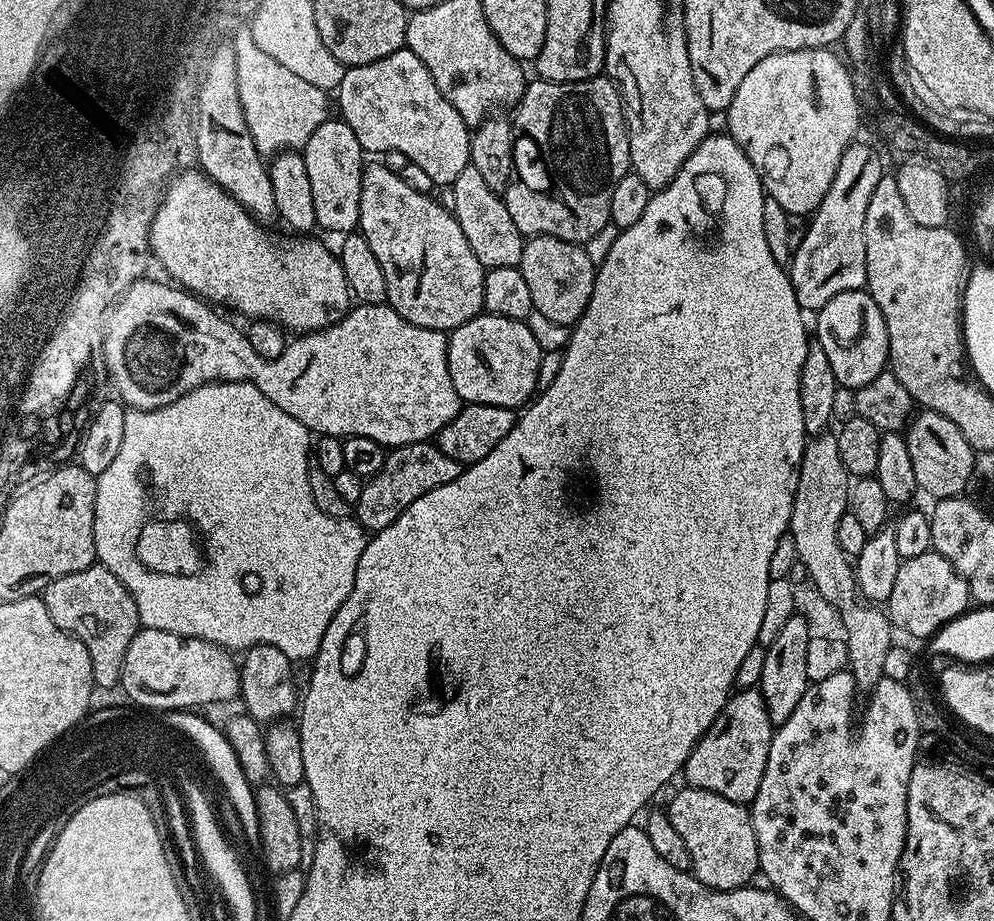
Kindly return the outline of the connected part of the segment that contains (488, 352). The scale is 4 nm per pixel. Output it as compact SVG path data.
M484 312L470 318L470 322L462 322L462 326L447 333L447 337L450 382L454 382L454 390L458 390L464 404L485 404L520 410L533 399L537 391L536 378L542 349L538 346L538 338L534 338L527 322Z

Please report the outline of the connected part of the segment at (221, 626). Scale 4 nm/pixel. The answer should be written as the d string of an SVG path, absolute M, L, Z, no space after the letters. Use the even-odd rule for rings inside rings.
M247 380L203 384L190 390L185 396L178 398L173 404L165 408L149 412L126 411L126 427L125 432L122 433L122 447L118 449L118 455L114 457L114 462L110 462L110 466L106 466L106 470L102 470L102 474L96 477L94 546L96 547L97 561L103 564L106 570L110 570L110 574L114 574L118 578L118 582L122 582L122 586L126 586L130 590L130 594L134 598L134 606L138 606L138 618L143 627L166 630L170 634L178 634L179 636L202 638L206 642L229 649L236 654L243 653L259 644L269 644L270 646L278 646L278 650L282 650L282 654L286 654L286 658L290 658L294 662L300 662L300 660L315 661L316 655L320 653L322 638L326 634L326 626L330 626L334 614L338 614L342 602L346 602L346 598L350 598L350 590L354 590L354 574L358 574L358 558L362 558L362 550L368 545L369 537L366 535L365 529L361 528L355 519L335 520L330 518L330 514L322 514L322 510L318 510L318 506L314 502L314 494L310 494L310 478L308 477L310 449L313 444L314 440L308 428L302 426L302 422L298 422L298 418L290 418L290 414L286 414L286 410L282 410L274 402L270 402L270 398L266 398L266 394L262 394L262 390L258 390L258 386L248 383Z

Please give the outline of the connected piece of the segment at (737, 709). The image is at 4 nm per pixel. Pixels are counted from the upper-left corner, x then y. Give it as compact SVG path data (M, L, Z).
M759 687L733 691L684 764L683 783L690 788L722 794L722 798L730 798L730 802L751 805L758 794L758 786L762 786L762 774L766 774L773 731L774 725L768 717L768 707Z

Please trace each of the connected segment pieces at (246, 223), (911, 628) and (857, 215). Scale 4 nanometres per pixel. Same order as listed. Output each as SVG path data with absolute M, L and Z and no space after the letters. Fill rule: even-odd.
M200 170L181 171L167 186L149 230L151 255L185 292L212 306L225 304L252 320L273 320L285 330L303 334L336 323L350 307L346 274L339 255L320 240L292 238L275 244L263 232L261 221L251 216L229 192L222 190Z
M937 552L918 554L918 558L903 561L898 570L898 579L894 581L894 590L886 602L888 619L897 629L905 628L912 636L931 638L958 616L968 612L970 597L968 584Z
M854 142L842 156L842 162L838 162L838 174L834 174L834 182L830 182L830 190L826 190L826 198L811 213L807 221L808 229L804 237L799 237L794 251L790 257L790 275L794 294L798 298L801 308L805 310L818 310L830 302L830 298L838 298L838 294L847 292L859 292L868 283L866 278L866 206L870 206L870 198L878 187L878 182L886 174L886 169L881 160L881 153L871 148L868 144Z

